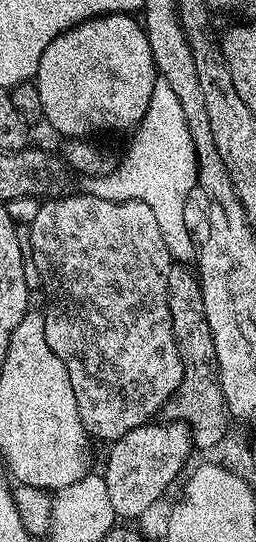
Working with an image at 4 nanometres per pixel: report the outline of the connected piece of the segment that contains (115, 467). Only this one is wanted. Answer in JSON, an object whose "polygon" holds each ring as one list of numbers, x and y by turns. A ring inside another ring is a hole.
{"polygon":[[151,421,132,429,124,437,113,440,109,447,104,470,106,501,109,510,113,514,115,511,122,521,140,518,177,481,178,474,187,470,190,451,195,450,188,427,165,421]]}

